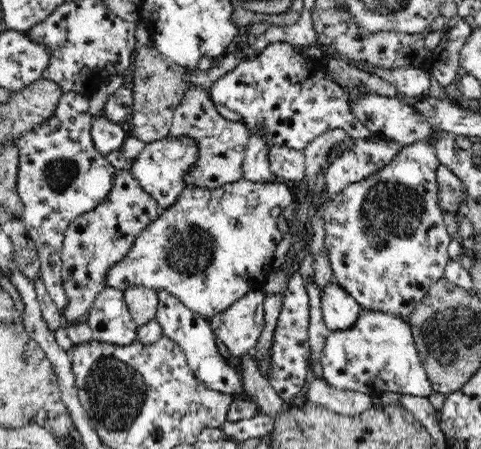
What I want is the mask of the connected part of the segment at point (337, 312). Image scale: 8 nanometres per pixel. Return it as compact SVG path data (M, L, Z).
M333 281L321 294L321 310L325 326L332 332L352 329L362 309L351 295Z

